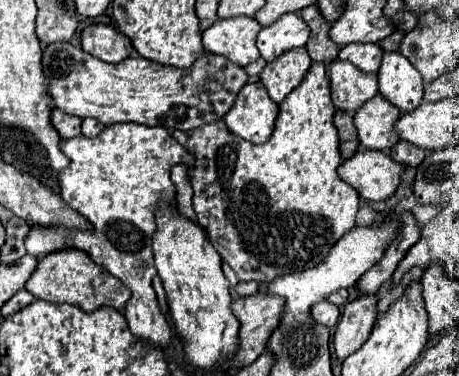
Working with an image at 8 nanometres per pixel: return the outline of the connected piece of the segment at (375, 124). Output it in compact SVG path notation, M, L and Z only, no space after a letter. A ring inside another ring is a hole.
M374 96L354 114L354 126L358 130L360 144L370 150L390 150L396 146L398 138L394 126L400 118L400 110L392 106L392 102L384 100L384 96Z

